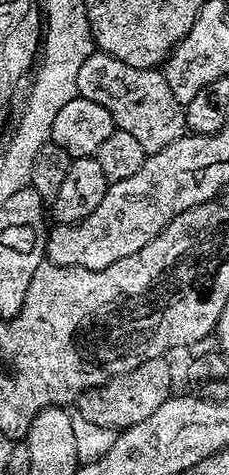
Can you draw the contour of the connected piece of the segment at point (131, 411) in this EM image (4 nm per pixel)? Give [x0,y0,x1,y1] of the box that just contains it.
[76,357,172,429]

